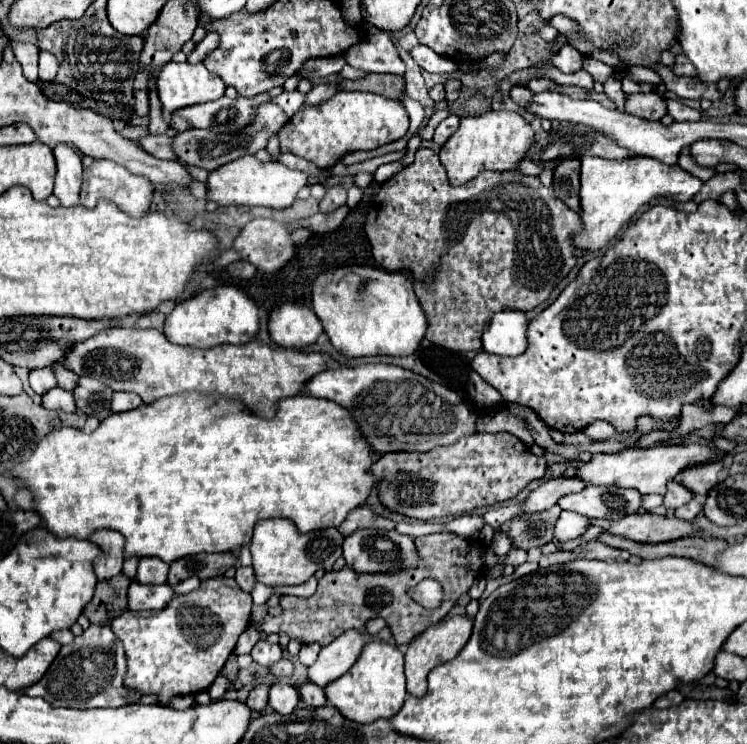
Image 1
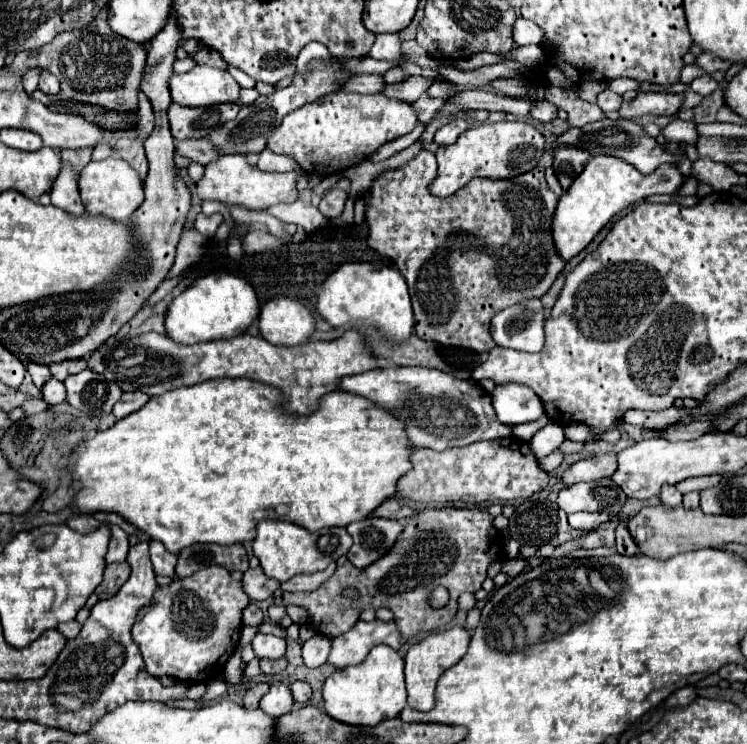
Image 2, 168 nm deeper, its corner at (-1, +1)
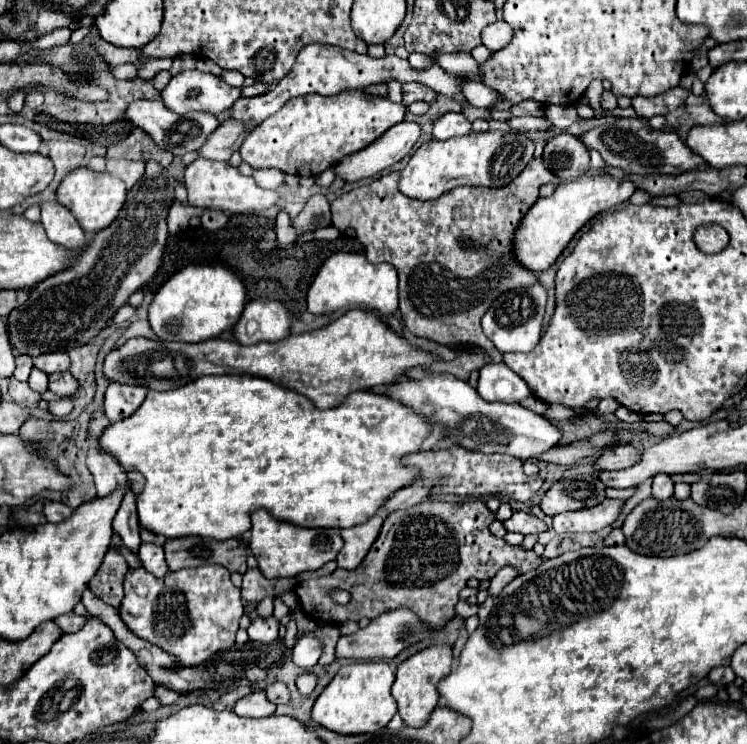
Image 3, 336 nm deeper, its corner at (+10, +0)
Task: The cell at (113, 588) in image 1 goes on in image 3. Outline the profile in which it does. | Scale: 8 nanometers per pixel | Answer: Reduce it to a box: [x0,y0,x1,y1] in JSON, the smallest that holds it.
[89,548,129,608]

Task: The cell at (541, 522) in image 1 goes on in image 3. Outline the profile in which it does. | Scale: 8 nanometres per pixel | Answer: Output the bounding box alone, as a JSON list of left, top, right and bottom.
[503,512,547,536]

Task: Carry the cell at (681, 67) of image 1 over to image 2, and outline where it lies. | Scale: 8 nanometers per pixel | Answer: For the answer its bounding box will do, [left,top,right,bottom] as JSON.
[694,53,730,73]

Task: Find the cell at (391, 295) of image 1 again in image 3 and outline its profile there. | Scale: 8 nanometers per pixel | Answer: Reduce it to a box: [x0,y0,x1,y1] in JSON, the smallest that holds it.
[307,252,397,314]

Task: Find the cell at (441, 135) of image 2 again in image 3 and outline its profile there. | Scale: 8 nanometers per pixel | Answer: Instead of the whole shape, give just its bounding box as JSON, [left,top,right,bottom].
[433,112,471,140]

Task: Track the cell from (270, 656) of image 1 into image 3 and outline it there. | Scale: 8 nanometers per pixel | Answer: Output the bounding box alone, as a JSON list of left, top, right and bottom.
[247,616,279,644]

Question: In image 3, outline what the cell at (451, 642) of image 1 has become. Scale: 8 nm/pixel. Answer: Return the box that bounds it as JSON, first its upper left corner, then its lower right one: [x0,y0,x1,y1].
[391,644,453,728]

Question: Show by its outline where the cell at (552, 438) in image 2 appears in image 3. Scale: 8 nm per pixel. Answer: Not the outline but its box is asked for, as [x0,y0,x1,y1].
[387,374,561,460]

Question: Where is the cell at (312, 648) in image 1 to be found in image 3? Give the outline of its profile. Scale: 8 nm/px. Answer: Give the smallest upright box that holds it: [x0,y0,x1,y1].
[293,634,323,670]

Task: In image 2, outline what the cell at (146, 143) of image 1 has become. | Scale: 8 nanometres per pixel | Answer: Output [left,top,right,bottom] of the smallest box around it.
[176,139,218,165]

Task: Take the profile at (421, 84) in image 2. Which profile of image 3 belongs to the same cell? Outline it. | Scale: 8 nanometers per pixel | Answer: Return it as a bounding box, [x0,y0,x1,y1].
[403,82,437,106]

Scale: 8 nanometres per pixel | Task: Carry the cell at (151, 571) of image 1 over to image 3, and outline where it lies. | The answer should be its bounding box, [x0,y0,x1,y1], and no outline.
[139,542,169,578]

